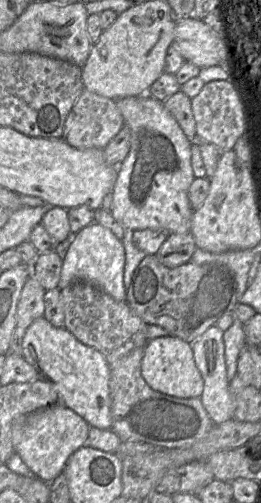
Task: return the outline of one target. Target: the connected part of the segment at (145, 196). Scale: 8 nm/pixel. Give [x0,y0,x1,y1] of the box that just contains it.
[112,95,195,234]

